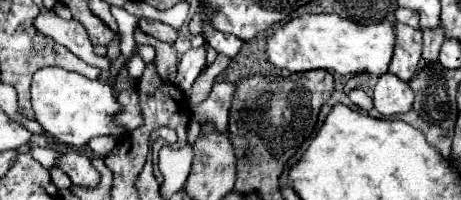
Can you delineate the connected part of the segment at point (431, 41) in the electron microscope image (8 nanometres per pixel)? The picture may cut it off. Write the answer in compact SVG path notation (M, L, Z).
M438 25L436 29L424 29L422 33L424 33L424 53L422 53L422 57L426 61L436 61L440 45L444 41L444 27Z

